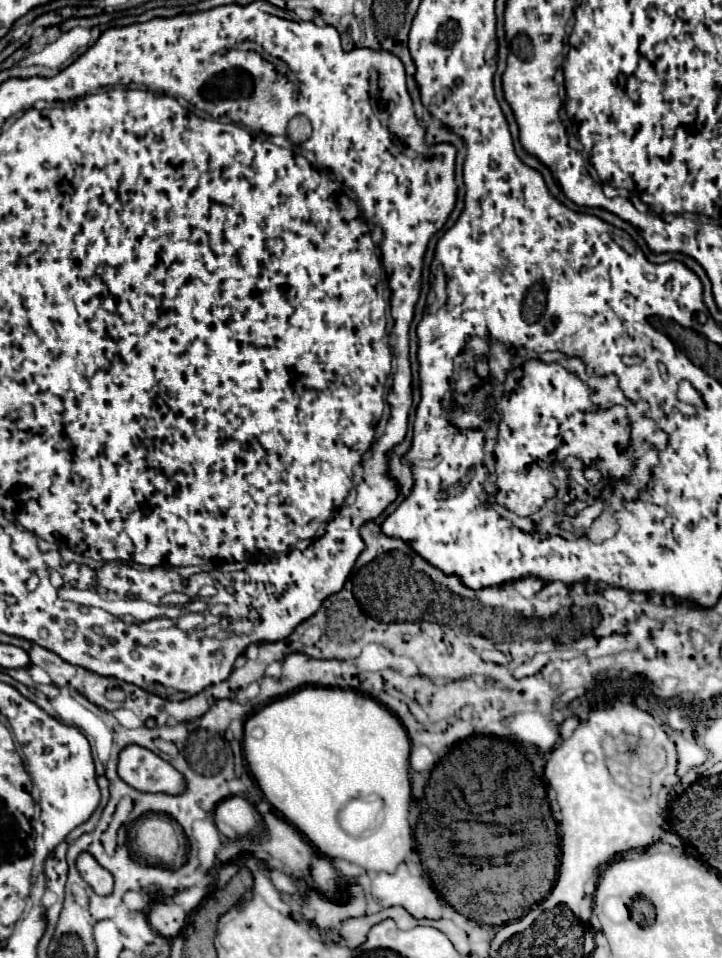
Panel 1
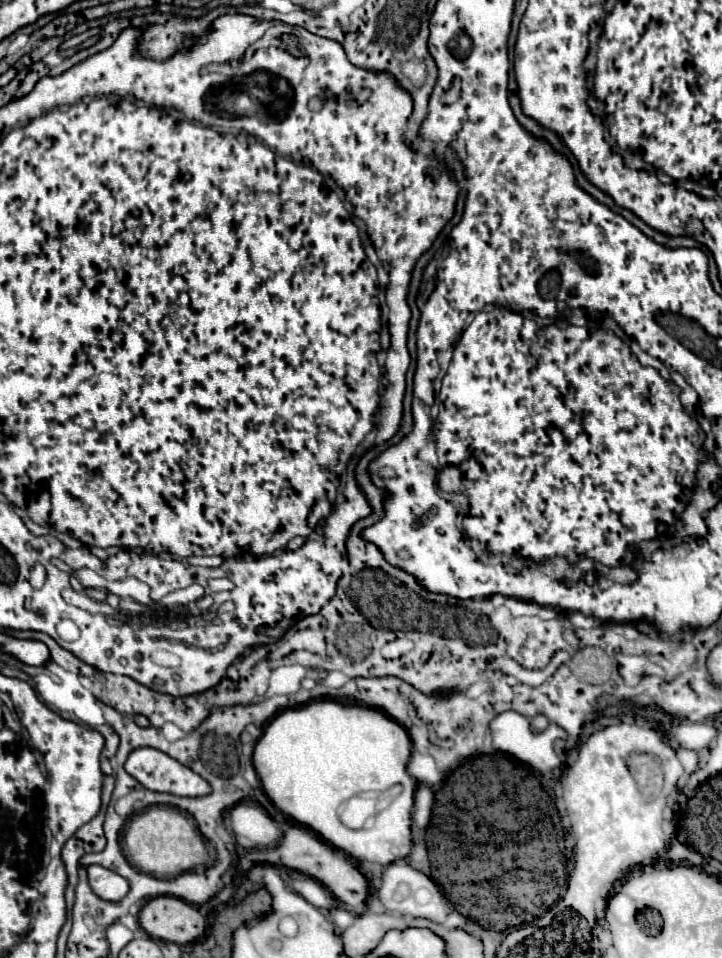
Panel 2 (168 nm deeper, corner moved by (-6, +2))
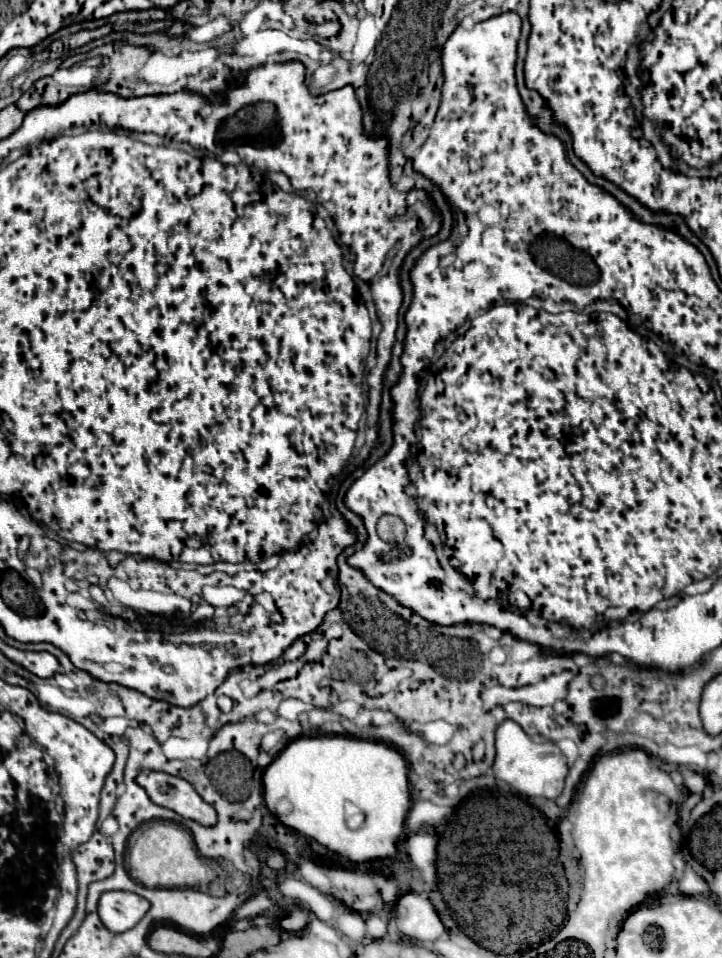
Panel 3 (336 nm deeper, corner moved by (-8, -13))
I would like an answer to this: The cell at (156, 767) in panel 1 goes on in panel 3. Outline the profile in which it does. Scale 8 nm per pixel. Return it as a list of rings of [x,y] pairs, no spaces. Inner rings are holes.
[[[150,773],[150,775],[138,775],[136,779],[148,793],[148,797],[172,811],[176,811],[184,819],[192,819],[200,825],[212,827],[216,825],[216,811],[212,805],[208,805],[194,787],[174,775],[168,773]]]

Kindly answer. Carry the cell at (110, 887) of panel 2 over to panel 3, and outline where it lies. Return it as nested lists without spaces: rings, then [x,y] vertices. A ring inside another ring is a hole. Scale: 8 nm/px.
[[[108,891],[100,897],[98,915],[102,923],[116,933],[124,933],[132,929],[146,913],[148,913],[148,899],[128,893],[128,891]]]

